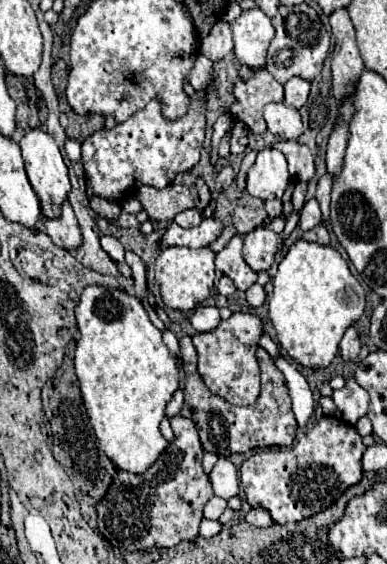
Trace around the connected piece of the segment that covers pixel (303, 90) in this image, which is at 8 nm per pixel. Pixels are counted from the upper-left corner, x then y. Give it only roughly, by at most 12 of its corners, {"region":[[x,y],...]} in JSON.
{"region":[[292,77],[284,85],[284,105],[300,109],[310,83]]}

